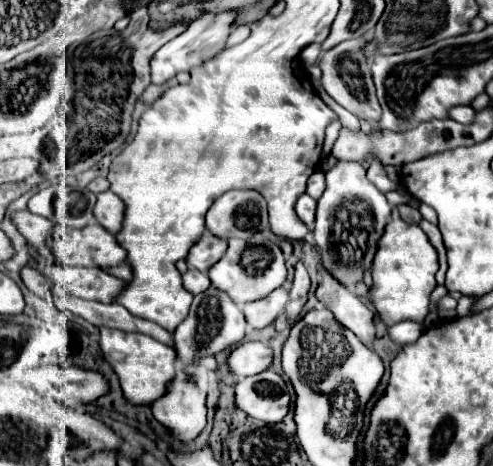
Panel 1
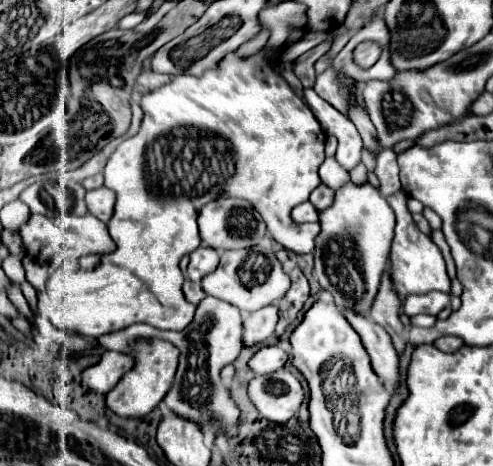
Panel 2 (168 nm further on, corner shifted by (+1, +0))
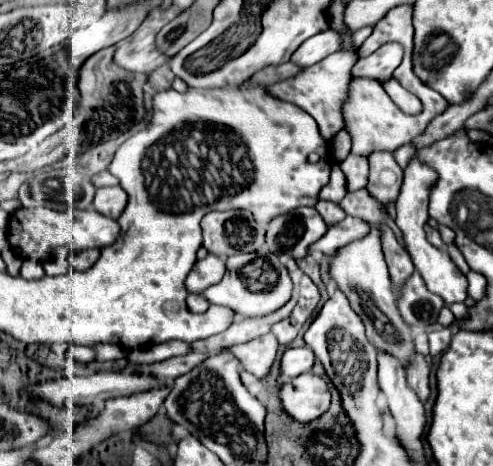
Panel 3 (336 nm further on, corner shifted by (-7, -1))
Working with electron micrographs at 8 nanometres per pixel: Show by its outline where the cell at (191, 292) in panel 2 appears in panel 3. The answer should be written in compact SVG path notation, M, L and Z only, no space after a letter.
M188 294L188 300L186 300L188 308L192 312L206 312L208 310L208 300L202 296L202 294Z

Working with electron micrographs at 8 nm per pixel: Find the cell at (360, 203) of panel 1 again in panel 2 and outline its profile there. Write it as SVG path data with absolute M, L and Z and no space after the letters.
M346 183L336 191L332 207L320 213L322 231L316 239L314 277L332 293L338 309L348 309L368 317L368 309L378 293L380 277L388 267L390 241L394 237L394 213L388 201L370 183Z

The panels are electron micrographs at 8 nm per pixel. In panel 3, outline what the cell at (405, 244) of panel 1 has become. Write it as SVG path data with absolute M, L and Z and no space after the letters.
M418 158L410 160L408 168L404 170L404 182L402 182L400 194L396 198L396 226L400 228L406 252L410 254L416 272L420 272L420 276L424 278L428 290L438 294L440 298L444 298L446 304L464 302L466 300L466 286L468 286L466 276L456 268L456 264L450 260L450 256L444 250L434 248L426 240L426 232L424 232L424 224L428 220L428 186L434 180L436 180L436 172L430 170L430 166L422 164Z

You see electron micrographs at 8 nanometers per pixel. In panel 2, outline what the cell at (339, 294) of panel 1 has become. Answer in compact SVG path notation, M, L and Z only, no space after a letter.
M344 311L344 315L352 323L356 333L362 337L362 343L370 355L372 369L376 371L384 387L390 393L394 393L400 383L400 367L398 367L398 355L394 351L392 339L380 325L366 319L364 315L358 315L352 311Z

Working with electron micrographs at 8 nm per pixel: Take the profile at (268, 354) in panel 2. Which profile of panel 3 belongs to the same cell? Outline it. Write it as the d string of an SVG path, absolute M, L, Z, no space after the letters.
M286 348L282 360L280 360L280 374L282 378L294 378L296 374L304 374L310 372L312 364L314 364L314 354L312 350L304 348Z

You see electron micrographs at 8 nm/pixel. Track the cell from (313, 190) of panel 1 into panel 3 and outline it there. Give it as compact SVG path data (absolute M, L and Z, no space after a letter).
M320 200L320 202L316 204L316 210L320 212L320 216L326 218L328 224L332 224L332 222L340 222L340 220L346 216L346 212L340 208L340 204L336 204L336 202L328 202L328 200Z

